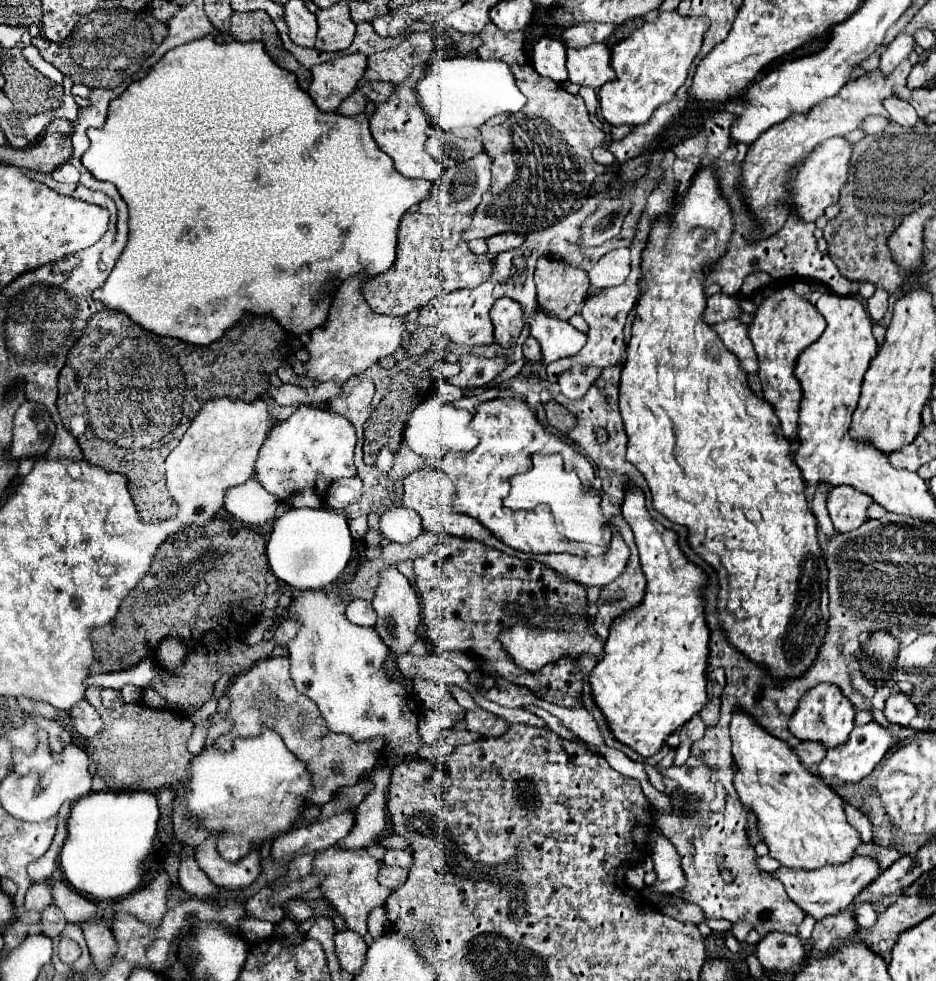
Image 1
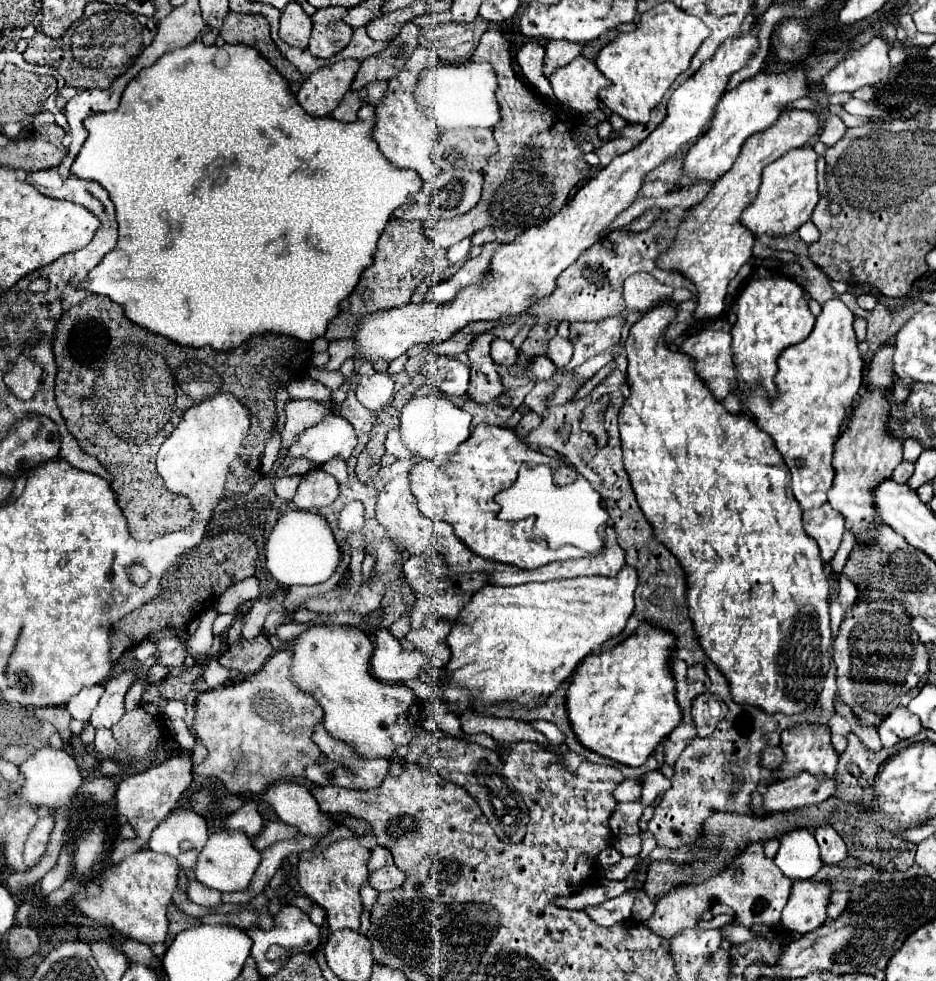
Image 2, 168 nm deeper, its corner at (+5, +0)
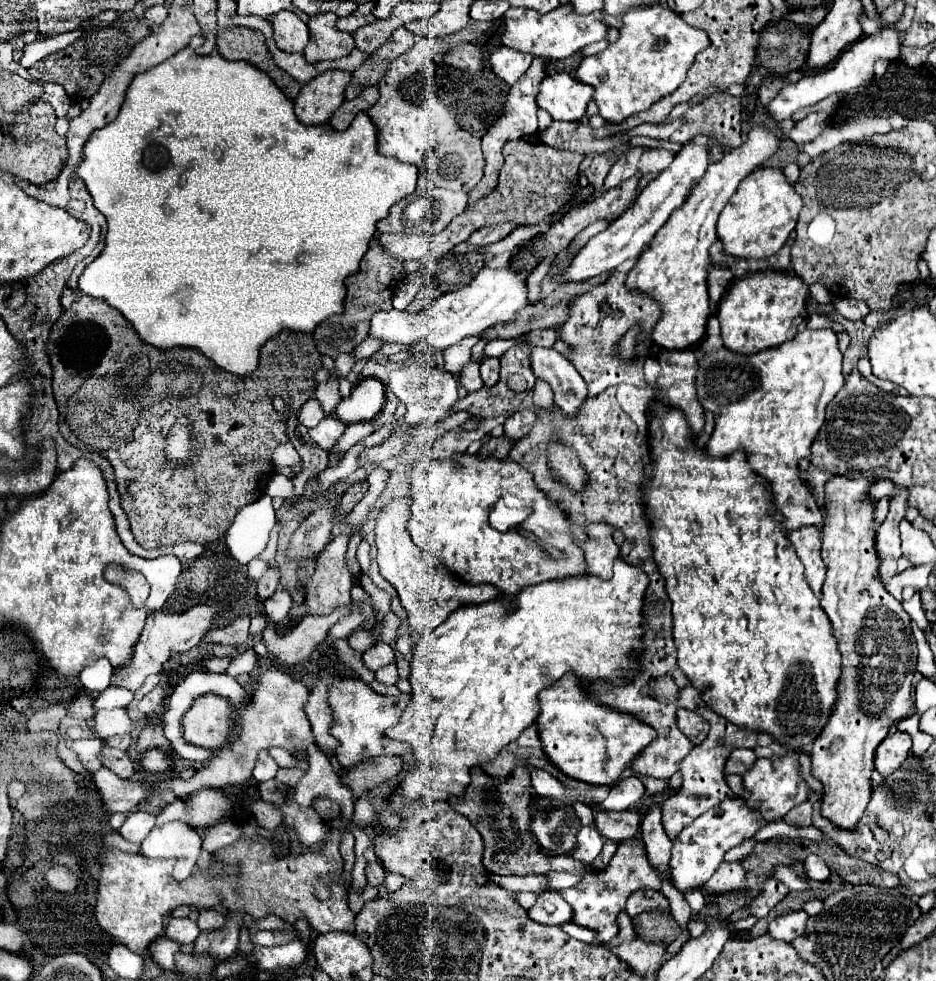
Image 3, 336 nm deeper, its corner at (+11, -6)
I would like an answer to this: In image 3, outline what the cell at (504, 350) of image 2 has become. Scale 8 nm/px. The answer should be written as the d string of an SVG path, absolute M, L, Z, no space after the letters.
M484 358L480 364L480 376L484 386L496 386L498 382L498 368L500 368L500 360L498 358Z

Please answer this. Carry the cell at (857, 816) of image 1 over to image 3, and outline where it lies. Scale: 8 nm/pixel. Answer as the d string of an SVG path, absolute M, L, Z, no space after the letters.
M810 854L806 860L804 860L804 874L808 876L808 880L816 880L816 882L826 882L830 878L830 868L826 866L826 862L816 856L816 854Z

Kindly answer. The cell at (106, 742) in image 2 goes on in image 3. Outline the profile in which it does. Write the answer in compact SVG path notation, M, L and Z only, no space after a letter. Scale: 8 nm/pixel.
M104 746L100 758L102 758L102 764L104 764L108 770L112 770L114 774L118 774L120 778L128 780L128 778L134 778L134 776L136 776L134 762L128 758L126 752L116 750L116 748L110 748L110 746Z

